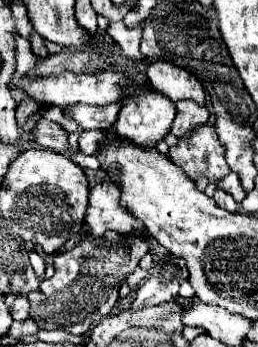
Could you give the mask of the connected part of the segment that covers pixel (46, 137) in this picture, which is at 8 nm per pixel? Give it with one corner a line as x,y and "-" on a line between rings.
41,119
37,123
37,127
33,129
33,137
35,137
35,143
43,149
51,149
51,151
57,151
57,153
71,151
69,143
67,143
69,133
49,119

